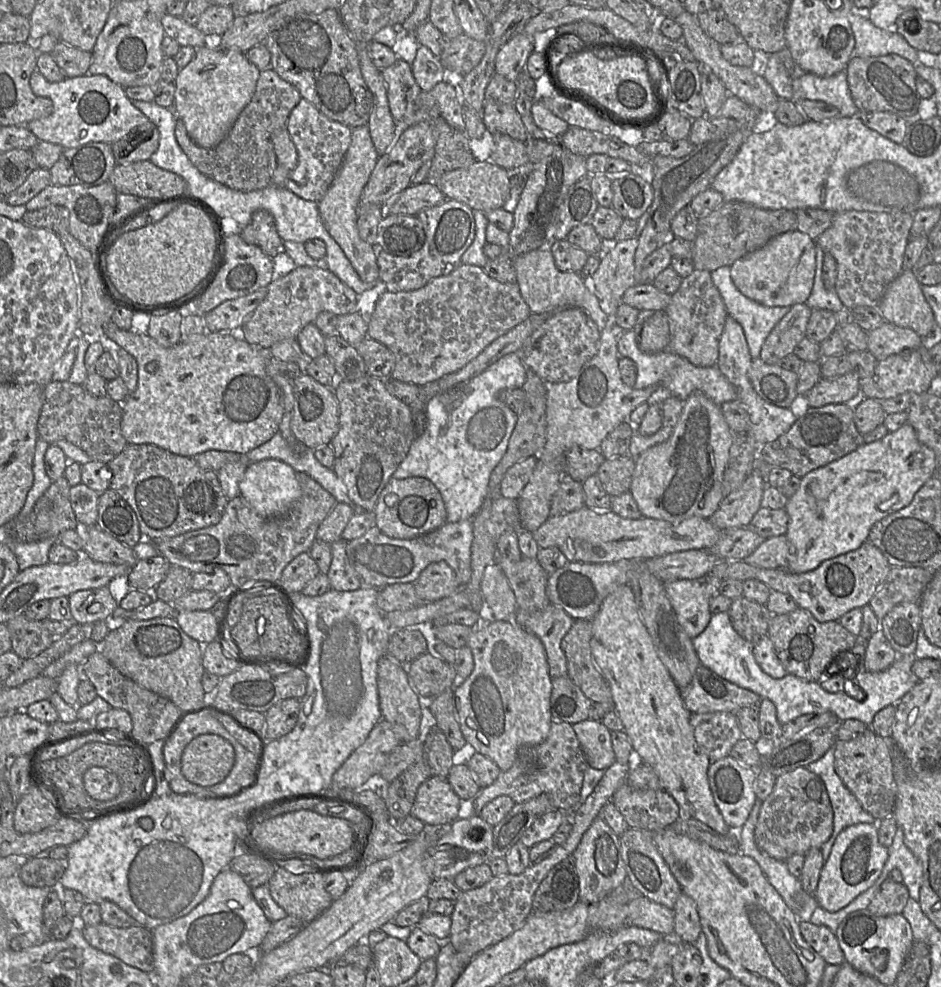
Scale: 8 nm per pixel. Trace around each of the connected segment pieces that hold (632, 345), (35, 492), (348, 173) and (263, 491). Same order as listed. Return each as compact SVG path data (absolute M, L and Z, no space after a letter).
M633 330L622 331L617 342L617 350L620 357L631 359L637 368L635 389L644 389L652 385L659 385L667 390L670 395L677 397L682 402L688 396L699 390L704 393L715 404L721 405L724 402L737 400L737 391L729 380L714 365L710 367L697 367L669 350L660 351L655 354L647 354L640 350L638 339Z
M38 435L33 461L34 482L28 492L23 508L14 519L26 520L32 513L37 500L46 492L52 483L45 471L45 453L49 445L48 442L41 439Z
M368 126L353 128L351 142L343 162L326 194L317 203L319 214L327 231L339 244L361 280L366 283L377 283L379 281L379 267L373 246L363 241L359 236L357 229L358 203L378 157Z
M264 459L252 462L239 483L240 496L263 517L283 516L301 497L301 488L296 474L297 472L290 465L281 460Z

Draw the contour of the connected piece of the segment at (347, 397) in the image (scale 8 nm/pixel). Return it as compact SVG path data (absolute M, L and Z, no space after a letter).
M371 375L354 381L337 380L330 388L339 404L339 430L330 443L335 457L333 470L344 482L351 501L359 509L373 512L380 493L417 437L412 410L409 405L388 392L384 379Z

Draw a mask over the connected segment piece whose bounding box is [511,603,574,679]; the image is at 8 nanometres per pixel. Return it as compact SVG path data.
M550 603L537 612L518 609L511 621L541 640L552 679L568 675L567 659L561 642L573 625L571 616L561 607Z

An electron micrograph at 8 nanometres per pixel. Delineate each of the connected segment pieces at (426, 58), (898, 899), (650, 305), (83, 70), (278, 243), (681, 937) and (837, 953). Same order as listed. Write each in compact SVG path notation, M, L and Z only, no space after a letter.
M420 45L417 49L411 68L413 76L422 91L430 91L445 77L445 69L439 57L424 45Z
M887 878L880 885L867 909L879 917L901 914L909 898L908 888L904 883Z
M638 282L629 287L622 303L640 310L664 311L671 301L669 294L659 291L653 283Z
M58 42L50 53L65 77L75 78L88 74L92 52Z
M257 210L251 221L239 231L247 243L259 247L270 258L284 251L284 244L277 233L274 217L266 210Z
M682 892L673 908L674 935L679 941L694 943L702 933L696 902Z
M810 921L800 922L800 932L804 940L823 958L826 964L841 965L844 954L836 935L826 926Z

